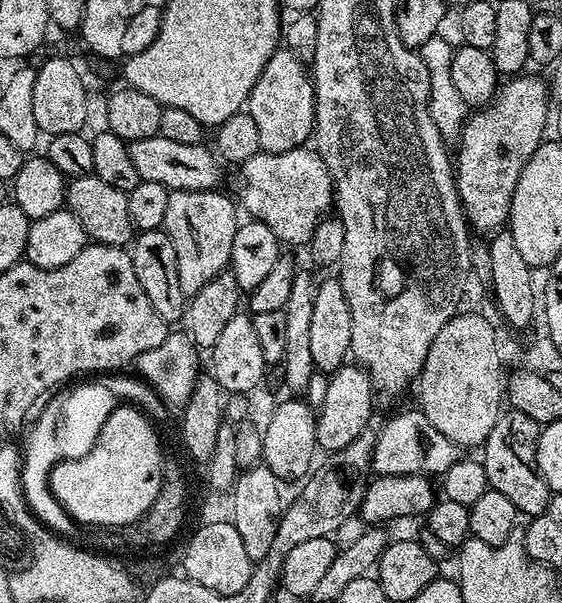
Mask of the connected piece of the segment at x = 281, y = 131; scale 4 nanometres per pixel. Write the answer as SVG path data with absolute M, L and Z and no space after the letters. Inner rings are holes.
M291 51L274 52L251 90L247 110L259 129L261 151L286 152L302 147L313 135L315 118L313 77L307 64Z

